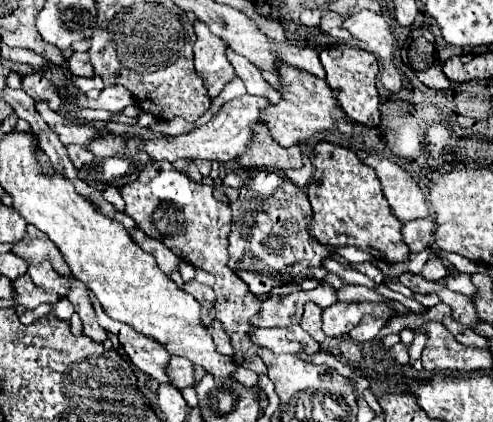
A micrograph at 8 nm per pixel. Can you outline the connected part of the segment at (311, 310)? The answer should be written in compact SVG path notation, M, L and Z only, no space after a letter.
M308 302L304 306L304 314L302 314L302 322L300 326L314 338L314 342L322 344L326 340L324 332L322 332L322 320L320 320L320 314L322 314L322 308L314 302Z

